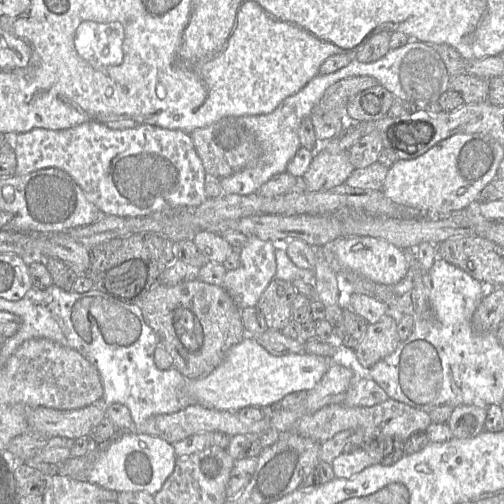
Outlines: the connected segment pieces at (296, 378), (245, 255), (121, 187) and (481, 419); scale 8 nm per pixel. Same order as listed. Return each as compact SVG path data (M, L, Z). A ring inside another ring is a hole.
M246 336L233 345L223 361L203 378L185 381L186 396L205 408L236 412L241 408L278 404L289 393L310 391L321 380L331 364L330 359L308 353L273 355L255 338Z
M250 236L247 242L236 250L239 254L240 265L238 268L226 272L222 287L240 309L256 306L264 290L275 279L276 249L272 241Z
M85 122L69 129L36 128L10 136L17 166L15 174L23 176L37 170L55 167L67 172L80 186L85 197L102 215L126 217L150 215L166 208L199 206L209 197L205 191L206 171L194 142L181 130L144 124L125 129L112 129L98 122Z
M460 405L454 407L446 423L450 428L452 438L469 439L485 431L486 416L487 408Z

